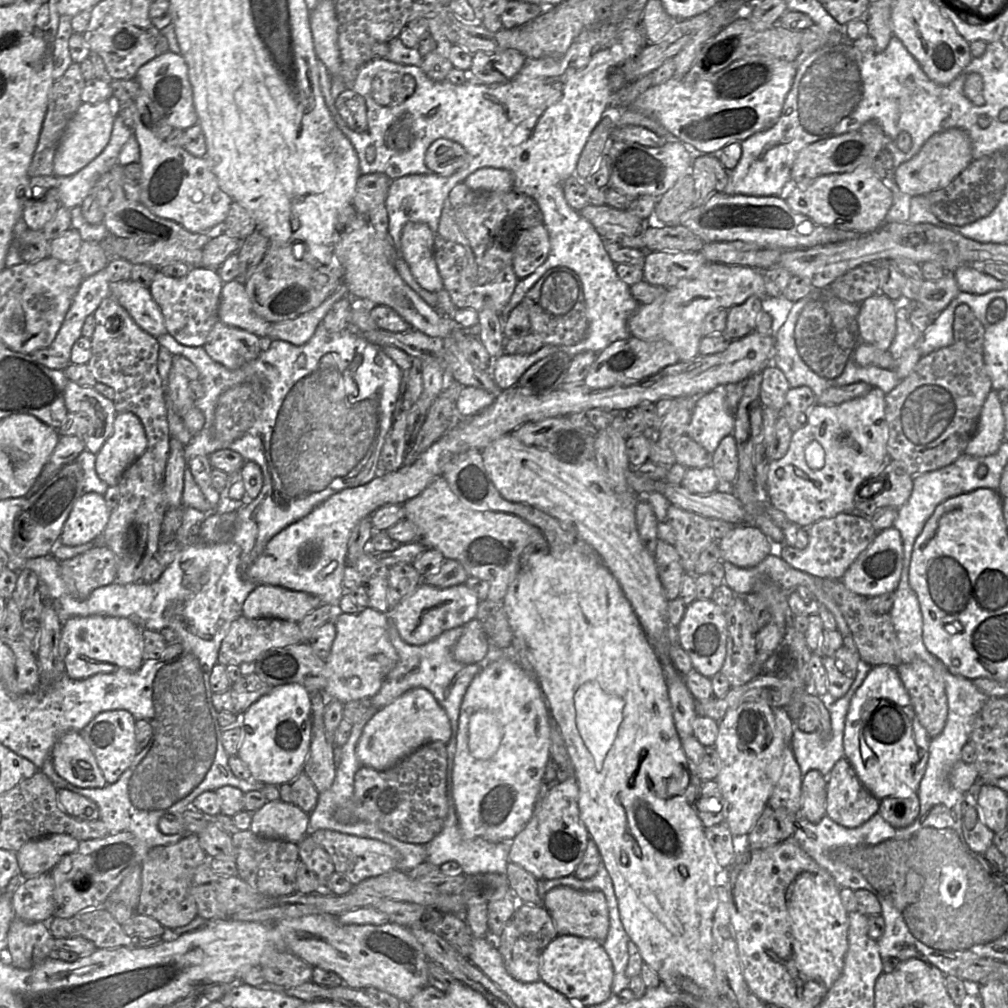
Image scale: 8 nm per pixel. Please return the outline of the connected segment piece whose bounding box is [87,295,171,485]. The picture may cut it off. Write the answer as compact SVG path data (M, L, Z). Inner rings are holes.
M111 295L94 312L95 330L91 339L91 358L87 366L97 382L114 390L117 413L132 412L139 417L147 438L147 451L154 461L156 479L163 485L169 455L169 424L161 378L157 369L157 339L141 329Z

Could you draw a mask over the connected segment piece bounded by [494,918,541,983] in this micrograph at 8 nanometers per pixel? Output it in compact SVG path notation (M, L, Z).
M511 918L501 935L494 937L507 972L516 980L530 983L540 980L539 962L541 950L525 940Z

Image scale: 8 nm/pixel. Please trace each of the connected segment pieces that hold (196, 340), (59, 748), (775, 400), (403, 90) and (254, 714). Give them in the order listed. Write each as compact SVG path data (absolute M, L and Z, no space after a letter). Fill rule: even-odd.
M195 267L187 275L169 277L158 271L149 291L159 306L164 318L167 333L182 345L203 347L212 327L219 320L219 306L223 282L217 270Z
M78 731L60 736L50 757L56 773L74 786L102 788L108 784L90 747Z
M773 363L762 372L761 401L780 412L785 404L786 394L791 388L784 373Z
M381 71L373 79L372 97L381 106L395 106L410 97L415 88L416 80L412 75Z
M297 683L274 686L240 716L242 739L237 756L247 765L255 781L279 786L292 782L303 771L312 739L312 704L308 690Z

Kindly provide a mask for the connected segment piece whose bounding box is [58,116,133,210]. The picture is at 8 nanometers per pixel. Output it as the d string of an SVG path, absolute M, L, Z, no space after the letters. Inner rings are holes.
M116 116L105 149L74 175L58 177L60 205L69 210L80 206L100 177L118 163L120 151L132 133L132 129L124 124L122 118Z

